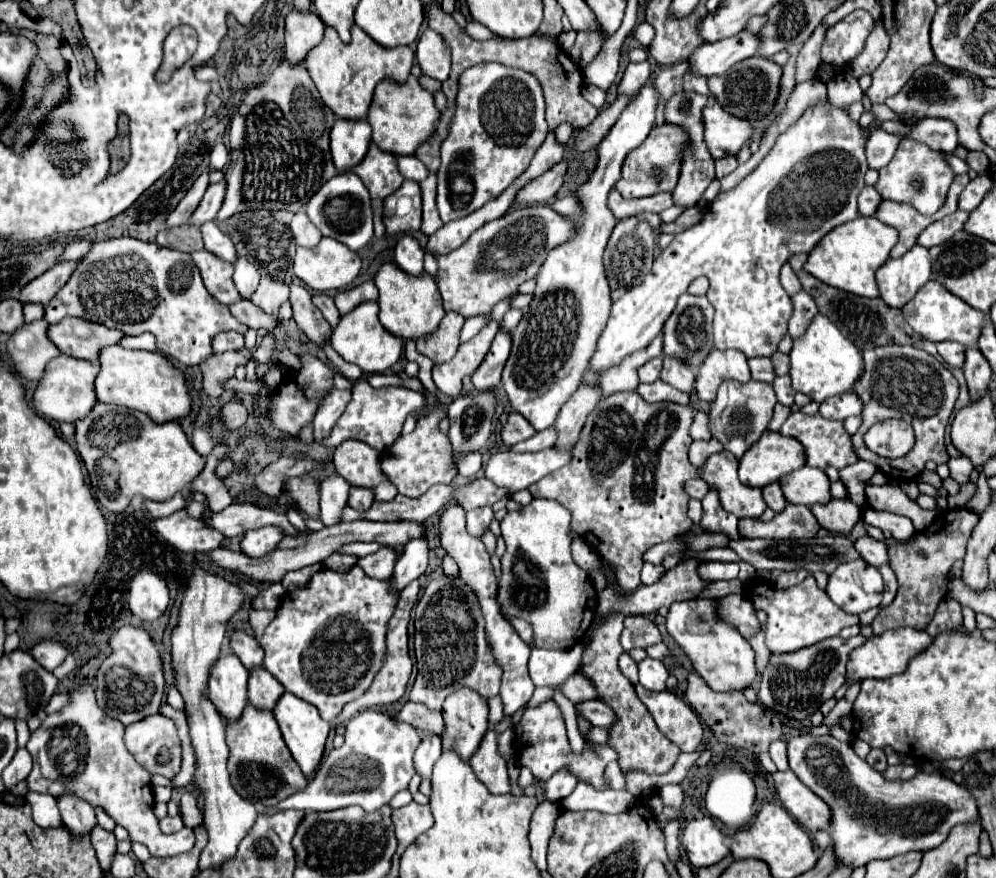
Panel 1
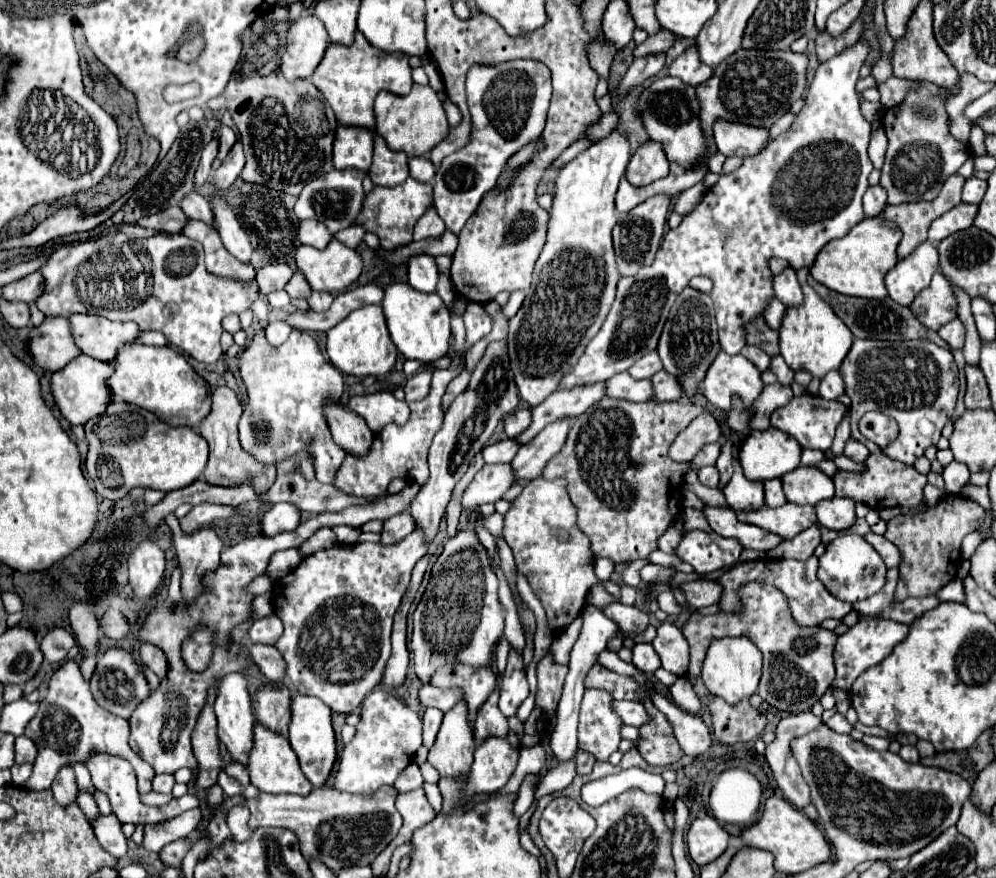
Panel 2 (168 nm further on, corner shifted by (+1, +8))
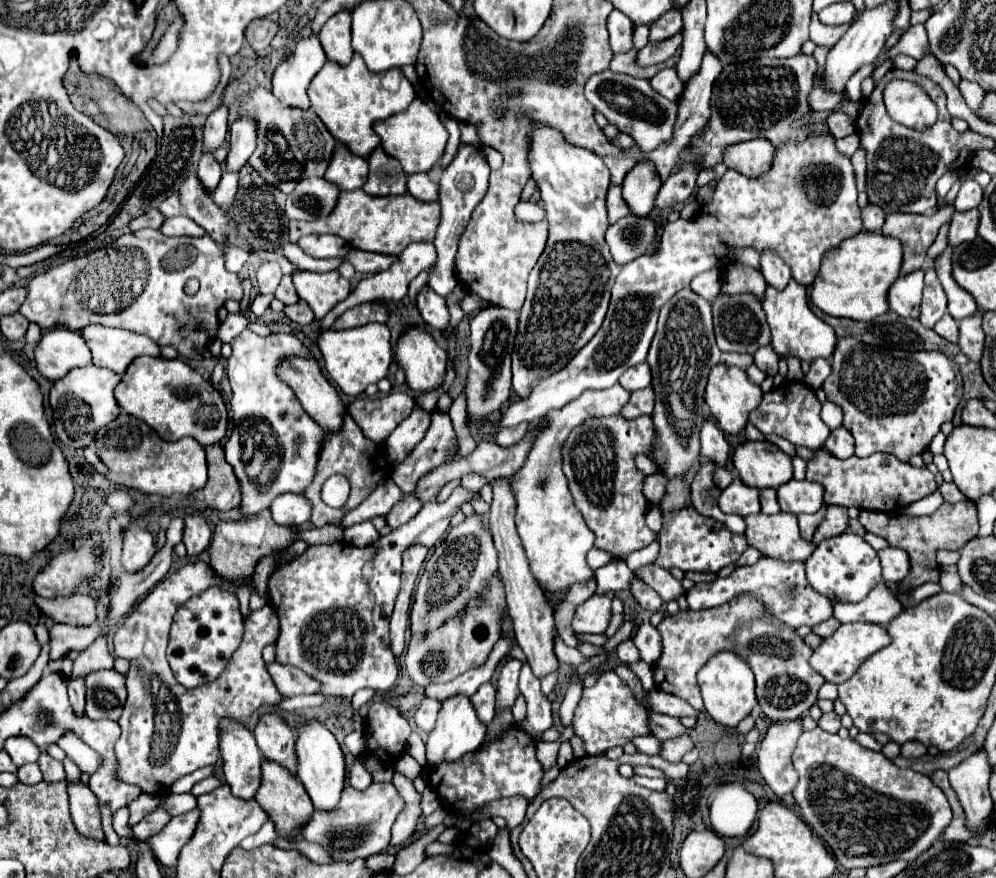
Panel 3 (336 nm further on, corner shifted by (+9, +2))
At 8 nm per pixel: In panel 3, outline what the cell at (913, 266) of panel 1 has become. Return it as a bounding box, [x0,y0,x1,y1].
[887,269,925,319]

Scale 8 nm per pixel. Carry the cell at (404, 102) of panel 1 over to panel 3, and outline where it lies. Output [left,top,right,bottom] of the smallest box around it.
[373,99,449,173]

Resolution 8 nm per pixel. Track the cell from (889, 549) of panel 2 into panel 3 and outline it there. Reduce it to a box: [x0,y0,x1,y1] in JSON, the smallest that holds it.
[879,547,909,583]

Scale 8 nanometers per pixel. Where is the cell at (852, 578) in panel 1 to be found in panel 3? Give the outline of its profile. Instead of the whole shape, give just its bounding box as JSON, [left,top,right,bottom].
[805,533,881,601]

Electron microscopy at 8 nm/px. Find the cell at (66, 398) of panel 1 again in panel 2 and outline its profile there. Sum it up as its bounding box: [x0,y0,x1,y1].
[51,355,115,425]

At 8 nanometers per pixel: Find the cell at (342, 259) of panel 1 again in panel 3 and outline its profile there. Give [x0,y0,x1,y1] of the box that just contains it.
[293,271,351,321]

